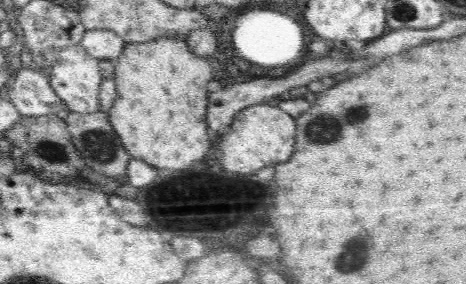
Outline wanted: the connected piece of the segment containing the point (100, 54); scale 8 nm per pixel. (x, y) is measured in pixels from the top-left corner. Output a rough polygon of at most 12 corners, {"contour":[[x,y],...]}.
{"contour":[[110,29],[84,32],[80,44],[98,60],[115,61],[126,42]]}

